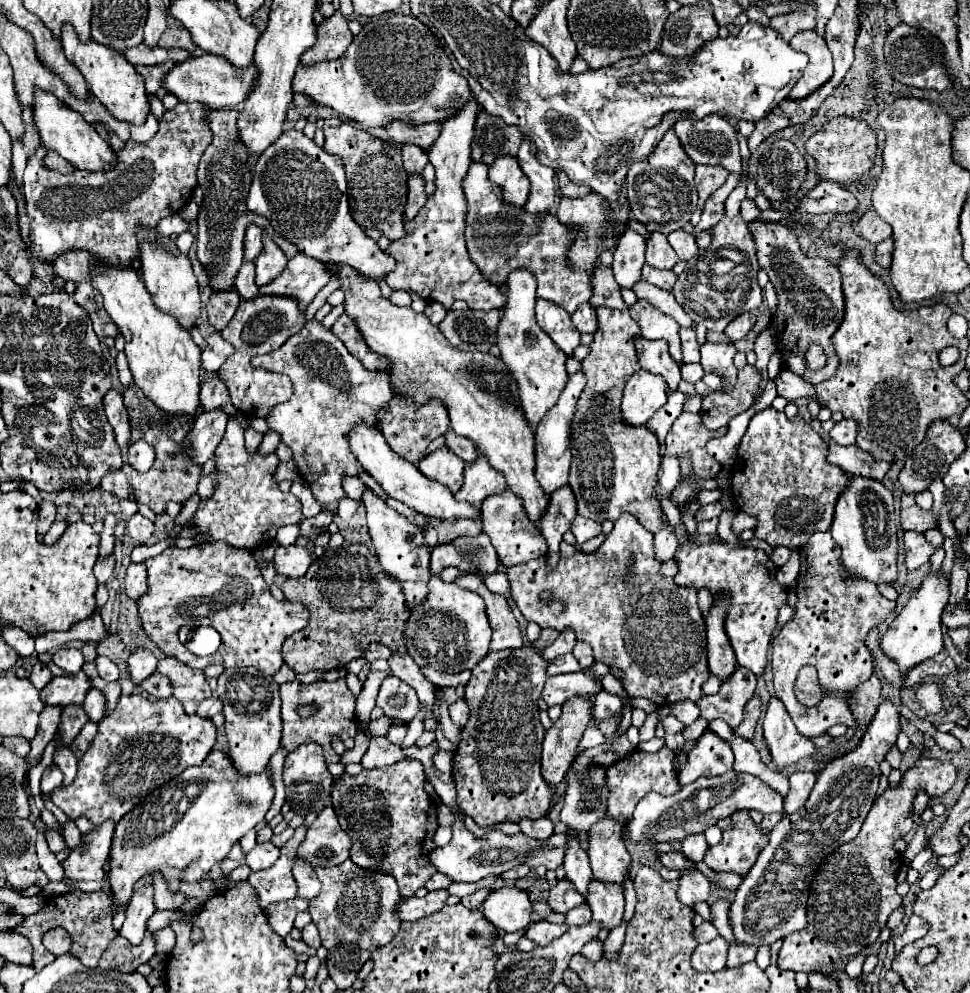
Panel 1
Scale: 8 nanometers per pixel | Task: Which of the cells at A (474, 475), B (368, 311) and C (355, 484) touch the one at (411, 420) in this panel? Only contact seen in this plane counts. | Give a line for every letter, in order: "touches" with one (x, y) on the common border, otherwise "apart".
A: apart
B: touches (426, 402)
C: apart

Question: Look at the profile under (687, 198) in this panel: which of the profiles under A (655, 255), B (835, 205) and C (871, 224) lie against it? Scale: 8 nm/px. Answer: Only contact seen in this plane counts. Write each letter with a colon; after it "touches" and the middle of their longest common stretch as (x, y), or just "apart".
A: touches (659, 233)
B: apart
C: apart

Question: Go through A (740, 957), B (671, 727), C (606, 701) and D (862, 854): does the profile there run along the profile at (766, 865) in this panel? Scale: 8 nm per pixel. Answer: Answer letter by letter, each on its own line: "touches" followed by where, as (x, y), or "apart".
A: touches (745, 944)
B: apart
C: apart
D: touches (806, 905)

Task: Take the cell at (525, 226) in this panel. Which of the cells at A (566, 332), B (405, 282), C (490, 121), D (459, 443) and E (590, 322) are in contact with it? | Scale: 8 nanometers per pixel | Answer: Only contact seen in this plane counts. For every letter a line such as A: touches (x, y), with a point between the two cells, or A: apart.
A: touches (555, 303)
B: touches (464, 234)
C: touches (481, 161)
D: apart
E: touches (579, 305)

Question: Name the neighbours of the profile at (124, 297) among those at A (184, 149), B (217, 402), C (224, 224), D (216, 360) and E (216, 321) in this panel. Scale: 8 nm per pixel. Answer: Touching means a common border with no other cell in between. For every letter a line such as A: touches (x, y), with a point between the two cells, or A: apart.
A: touches (115, 267)
B: touches (199, 391)
C: apart
D: touches (200, 361)
E: apart

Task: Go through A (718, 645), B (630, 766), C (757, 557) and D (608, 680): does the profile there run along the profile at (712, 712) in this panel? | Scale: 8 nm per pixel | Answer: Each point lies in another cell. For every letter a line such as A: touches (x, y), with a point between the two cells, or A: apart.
A: touches (730, 675)
B: apart
C: touches (748, 670)
D: apart

